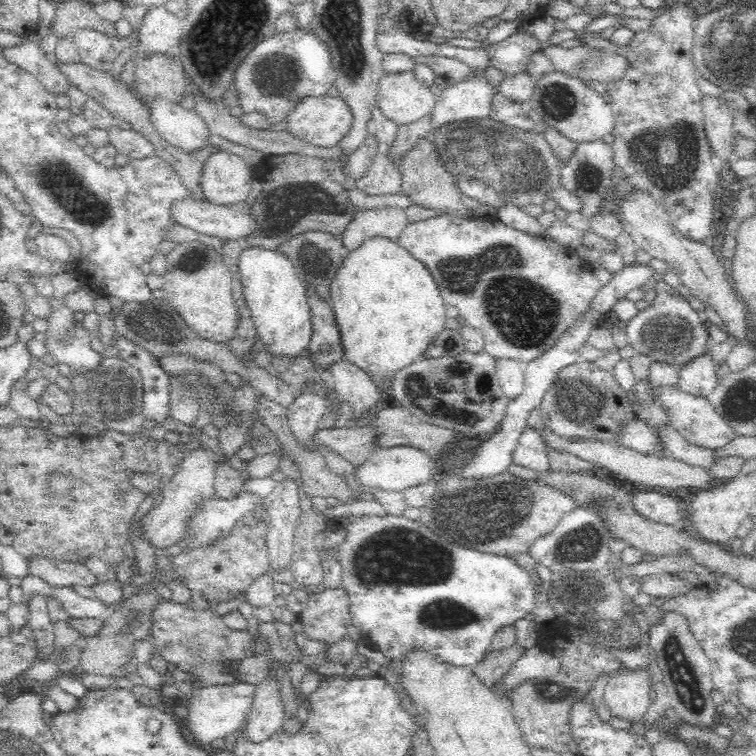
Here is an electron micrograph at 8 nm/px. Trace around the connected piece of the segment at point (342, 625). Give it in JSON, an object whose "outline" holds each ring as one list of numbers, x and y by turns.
{"outline":[[342,587,310,592,303,621,308,639,338,642,347,636,346,627,351,625,348,593]]}

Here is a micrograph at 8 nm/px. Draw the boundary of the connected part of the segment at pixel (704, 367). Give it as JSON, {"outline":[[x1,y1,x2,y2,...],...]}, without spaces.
{"outline":[[708,355,697,358,686,365,685,369,679,372,679,376,679,386,684,391,699,395,704,399,707,399,719,384,716,377,716,368]]}

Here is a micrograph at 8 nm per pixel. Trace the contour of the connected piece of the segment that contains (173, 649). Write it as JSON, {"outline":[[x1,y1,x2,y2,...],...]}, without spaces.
{"outline":[[158,597,158,600,150,608,151,634,155,636,155,646,161,651,161,655,170,664,177,664,179,669,203,678,201,684,195,686,204,687,212,684,235,683,231,676,222,673,222,660,238,660,253,655,254,644,248,632,236,632,228,629,222,621,222,617,208,611,188,610,184,605,173,600,166,601]]}

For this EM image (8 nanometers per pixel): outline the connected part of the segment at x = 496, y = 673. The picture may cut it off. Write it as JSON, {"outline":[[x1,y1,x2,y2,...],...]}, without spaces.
{"outline":[[516,644,508,648,488,651,485,657,472,668,472,673,479,679,480,684,490,689,504,677,523,650]]}

